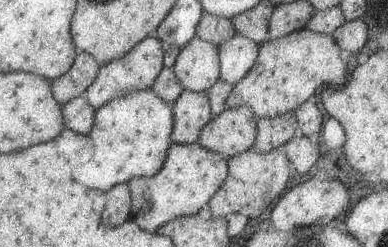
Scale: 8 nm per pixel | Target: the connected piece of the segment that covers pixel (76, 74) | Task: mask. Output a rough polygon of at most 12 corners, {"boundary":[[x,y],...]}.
{"boundary":[[79,51],[68,72],[51,80],[63,105],[83,96],[100,65]]}

